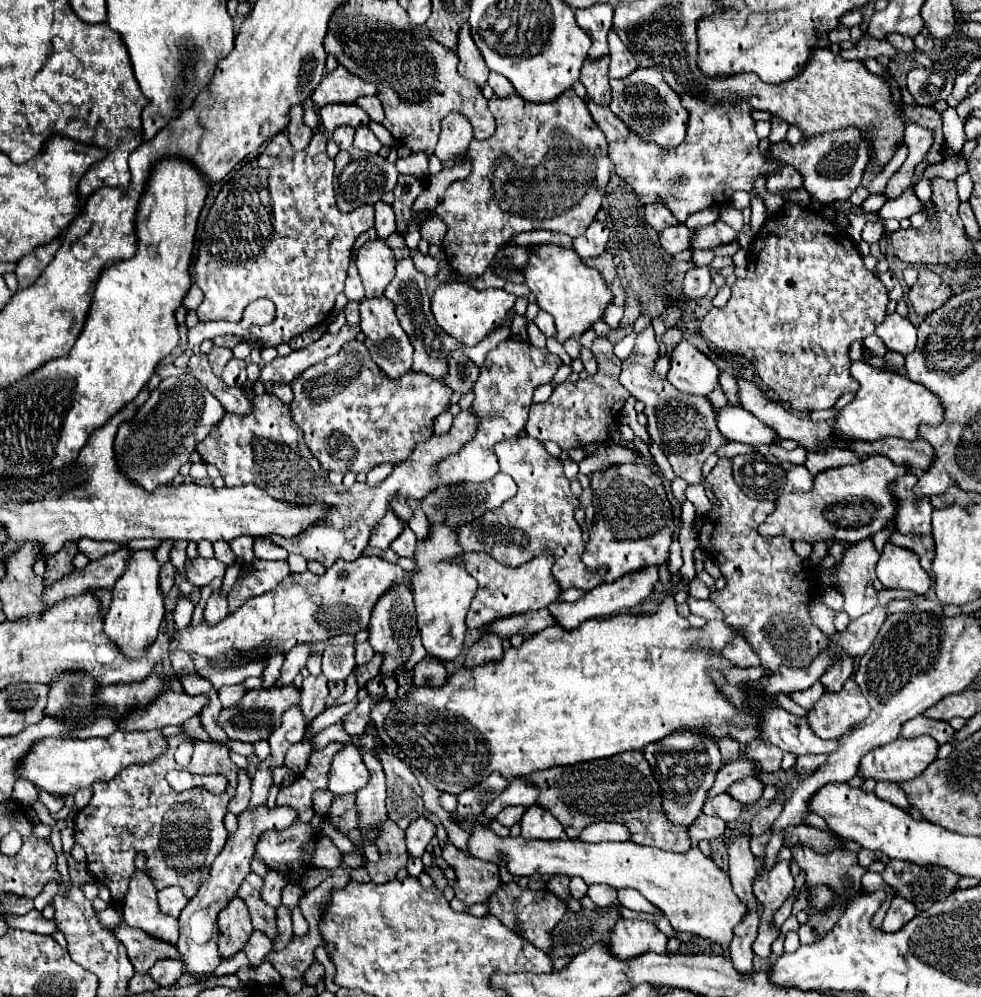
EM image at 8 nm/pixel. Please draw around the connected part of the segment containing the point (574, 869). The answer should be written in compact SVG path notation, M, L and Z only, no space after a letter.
M475 823L469 835L467 851L481 859L505 867L511 875L577 875L587 885L607 883L615 889L631 887L637 889L649 903L659 907L669 919L675 931L687 931L701 935L719 943L723 948L723 957L730 958L729 944L733 939L733 927L739 925L749 907L735 897L729 875L721 871L713 859L705 857L699 847L689 849L687 853L671 853L657 847L641 847L633 841L623 843L583 843L571 839L557 841L537 841L537 839L521 839L519 837L499 837L489 827Z

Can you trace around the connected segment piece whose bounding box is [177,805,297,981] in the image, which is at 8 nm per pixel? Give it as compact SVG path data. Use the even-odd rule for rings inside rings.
M259 805L259 807L247 807L245 811L239 813L237 817L237 831L229 835L223 851L217 855L217 861L213 861L211 865L211 873L209 879L205 881L205 885L199 887L197 895L185 905L185 909L179 915L179 943L177 943L177 951L185 963L185 969L197 979L197 981L205 981L221 963L219 951L217 951L217 915L221 909L225 909L225 905L229 905L229 901L235 897L237 893L237 885L241 885L241 881L247 877L247 873L251 871L251 859L255 853L255 845L259 841L259 835L263 831L269 829L287 829L297 821L297 811L293 807L267 807L267 805Z

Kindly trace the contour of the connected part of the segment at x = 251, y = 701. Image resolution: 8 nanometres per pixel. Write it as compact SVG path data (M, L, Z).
M293 685L281 687L281 689L279 687L251 689L233 707L221 709L221 713L219 713L219 725L229 735L229 739L233 739L233 741L255 743L255 741L261 741L261 739L269 739L269 735L275 729L279 729L281 715L285 713L285 709L289 709L289 705L293 705L297 701L299 701L299 689L295 689Z

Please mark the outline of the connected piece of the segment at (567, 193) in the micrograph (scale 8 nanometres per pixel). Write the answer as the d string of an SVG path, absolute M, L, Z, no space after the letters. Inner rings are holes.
M567 89L549 103L531 103L521 99L519 95L511 95L505 99L493 95L489 99L489 109L497 123L493 137L485 141L473 141L469 153L443 163L443 168L449 168L459 161L469 160L473 163L473 171L467 179L453 181L445 191L443 201L435 207L437 215L447 225L447 233L441 246L447 255L449 265L462 278L481 275L489 267L499 247L523 231L548 230L561 232L572 238L583 235L601 207L605 187L611 177L607 139L593 121L587 103L579 99L573 89ZM499 205L547 205L547 213L539 211L539 219L543 220L538 220L531 216L503 211Z

